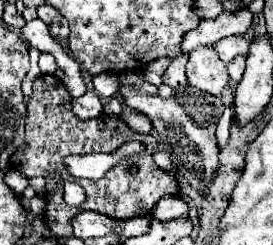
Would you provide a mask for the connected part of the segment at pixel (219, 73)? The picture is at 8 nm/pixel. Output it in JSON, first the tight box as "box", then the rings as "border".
{"box":[186,45,228,95],"border":[[[202,45],[200,49],[194,49],[190,53],[186,75],[192,87],[212,95],[220,95],[228,83],[226,65],[218,59],[218,53],[208,45]]]}

